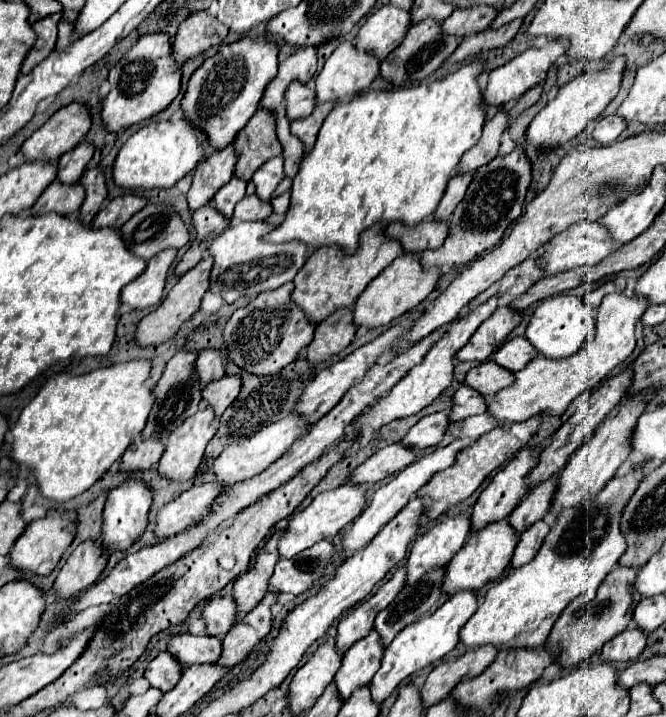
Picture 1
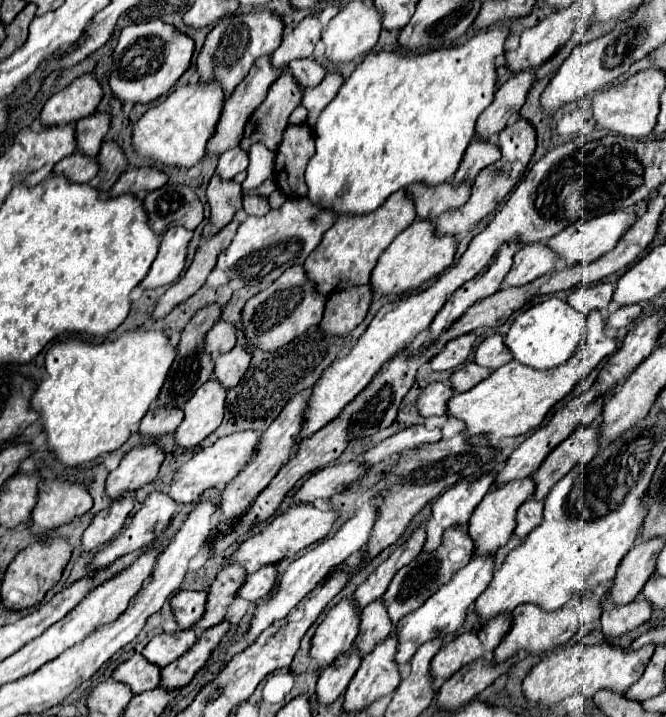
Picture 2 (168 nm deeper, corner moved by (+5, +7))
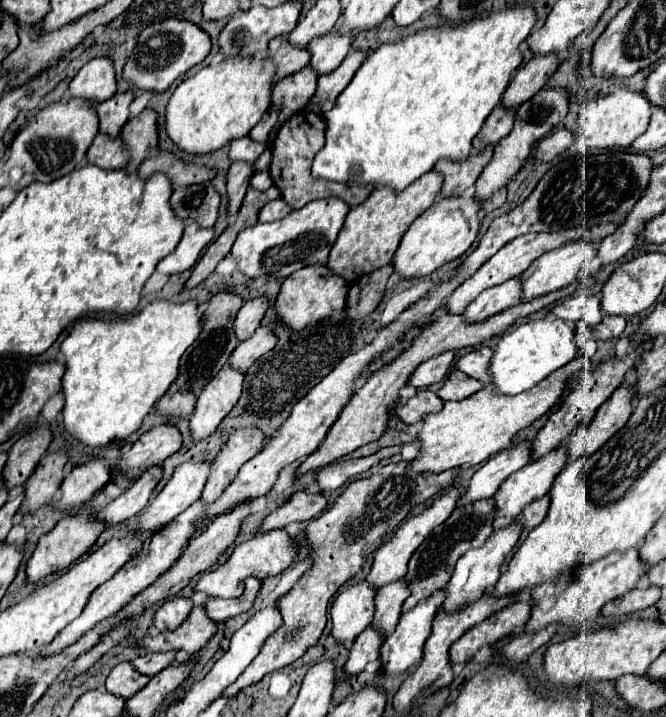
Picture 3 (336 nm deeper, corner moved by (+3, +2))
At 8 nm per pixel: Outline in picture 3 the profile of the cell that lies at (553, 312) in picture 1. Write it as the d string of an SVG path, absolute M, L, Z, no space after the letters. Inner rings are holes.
M546 317L538 321L526 321L512 331L500 335L498 345L494 347L494 355L490 359L490 383L500 395L518 395L542 379L546 379L556 369L564 367L578 353L574 325L560 321L556 317Z

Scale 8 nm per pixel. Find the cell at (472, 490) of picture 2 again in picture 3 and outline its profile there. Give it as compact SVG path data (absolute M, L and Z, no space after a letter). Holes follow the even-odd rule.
M526 441L526 443L518 443L516 447L504 449L498 455L494 455L484 467L480 467L474 473L470 485L466 487L460 499L460 505L466 505L478 499L490 499L514 471L528 465L530 453L532 453L532 445L530 441Z

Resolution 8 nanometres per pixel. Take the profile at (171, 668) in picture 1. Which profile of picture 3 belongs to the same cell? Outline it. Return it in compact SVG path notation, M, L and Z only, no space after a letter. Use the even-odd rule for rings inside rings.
M124 661L124 663L118 663L108 679L106 679L106 691L112 693L112 695L122 695L124 699L132 697L134 693L138 693L142 687L146 687L146 683L150 681L150 677L144 677L140 673L136 673L136 669L132 669L132 663Z

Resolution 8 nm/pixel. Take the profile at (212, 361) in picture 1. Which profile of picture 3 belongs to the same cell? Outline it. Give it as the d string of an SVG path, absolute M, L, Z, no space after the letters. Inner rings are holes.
M254 297L244 303L244 307L240 309L240 313L234 321L234 329L236 329L236 335L240 337L240 341L248 339L254 333L254 329L262 323L262 319L266 315L266 309L268 309L266 297Z

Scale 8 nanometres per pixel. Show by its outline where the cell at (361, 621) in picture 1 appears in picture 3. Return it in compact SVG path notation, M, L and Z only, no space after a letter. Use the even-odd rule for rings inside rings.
M452 487L450 491L446 491L442 497L438 497L426 511L422 511L420 515L414 515L410 517L394 535L388 543L384 543L378 551L376 551L376 557L374 557L374 565L372 565L372 571L368 575L368 581L374 585L374 587L382 587L382 585L388 585L392 581L398 581L406 575L406 569L408 569L408 561L412 557L412 553L416 551L416 547L432 533L434 527L438 527L440 523L444 523L452 511L458 507L456 501L460 501L462 497L462 489L460 487Z

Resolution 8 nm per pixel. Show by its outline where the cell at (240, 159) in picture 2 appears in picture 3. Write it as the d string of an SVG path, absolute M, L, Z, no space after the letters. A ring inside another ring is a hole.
M246 135L246 137L234 139L230 143L230 159L232 161L248 161L248 163L254 163L266 149L268 149L268 141L258 143L258 141L250 139L250 135Z

